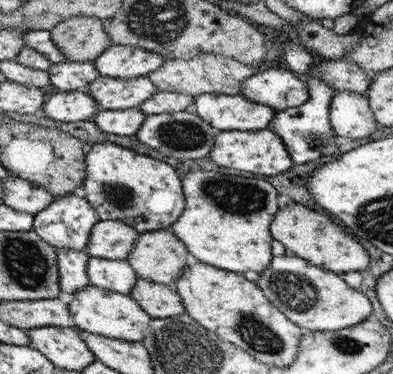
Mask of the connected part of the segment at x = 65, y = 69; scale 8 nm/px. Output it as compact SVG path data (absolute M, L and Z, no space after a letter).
M63 61L52 63L48 68L50 84L59 93L85 90L101 73L97 71L94 61Z

